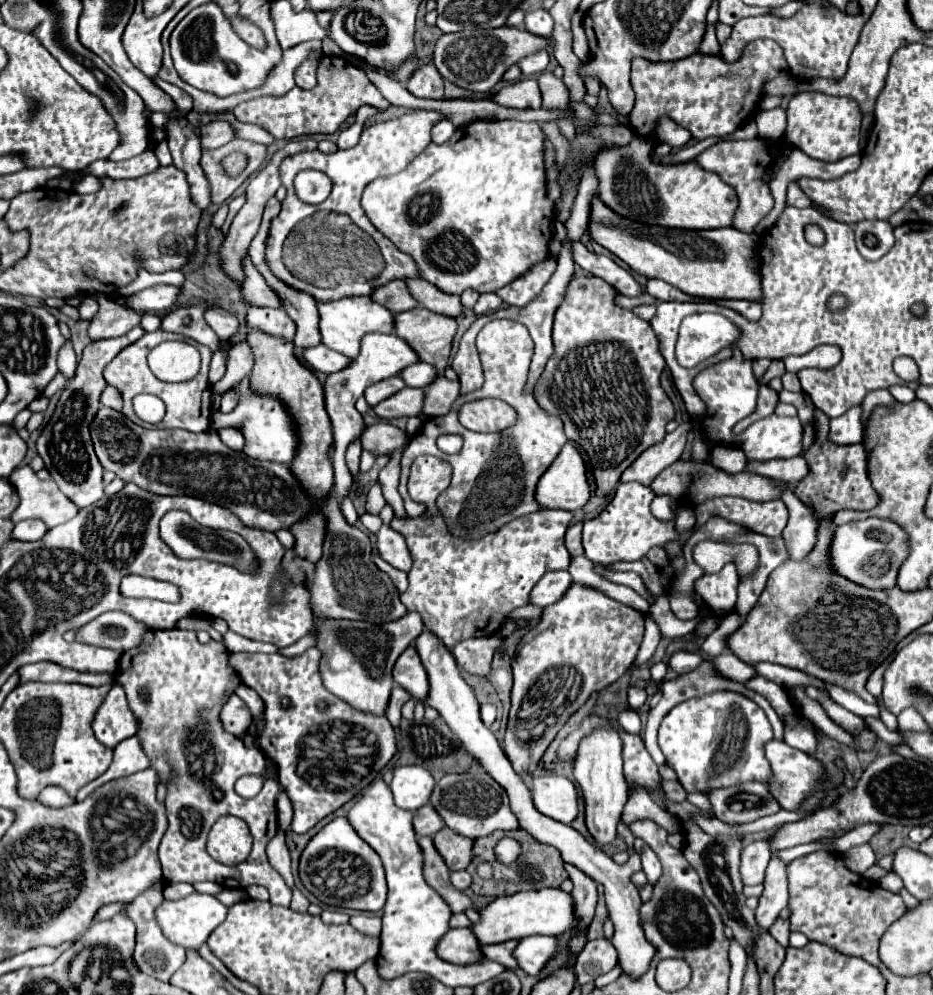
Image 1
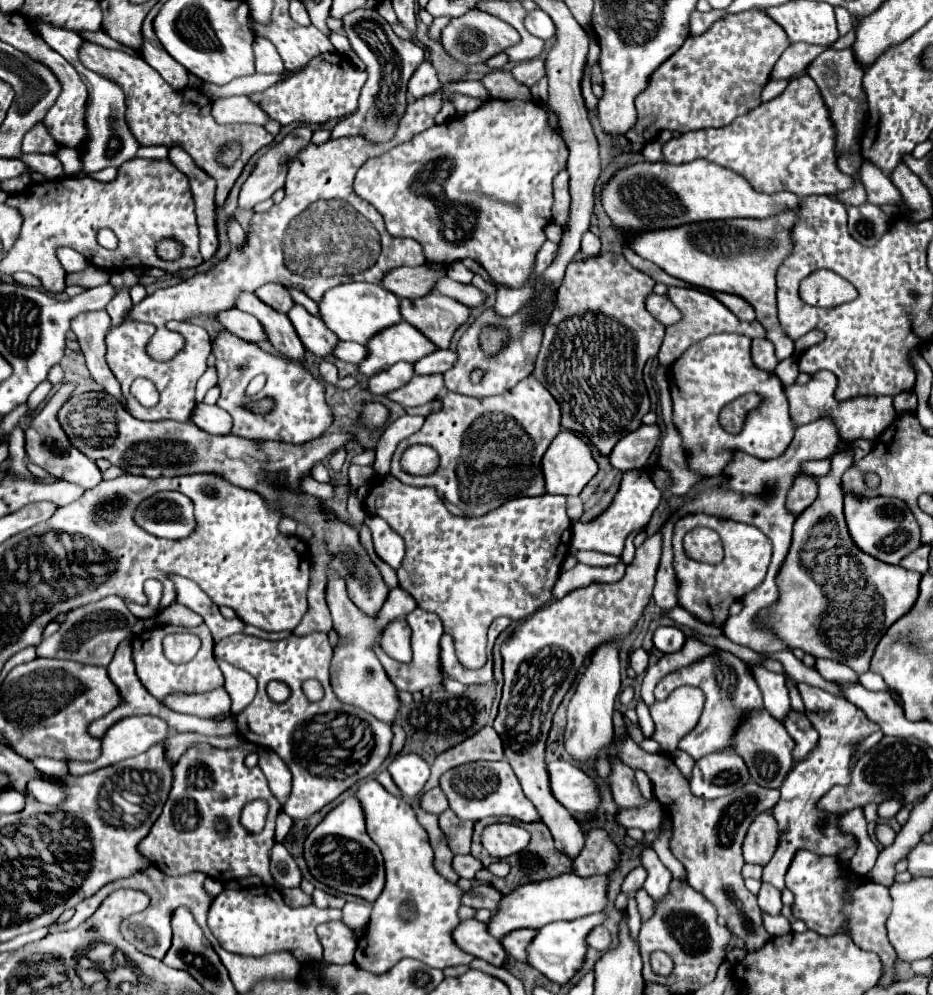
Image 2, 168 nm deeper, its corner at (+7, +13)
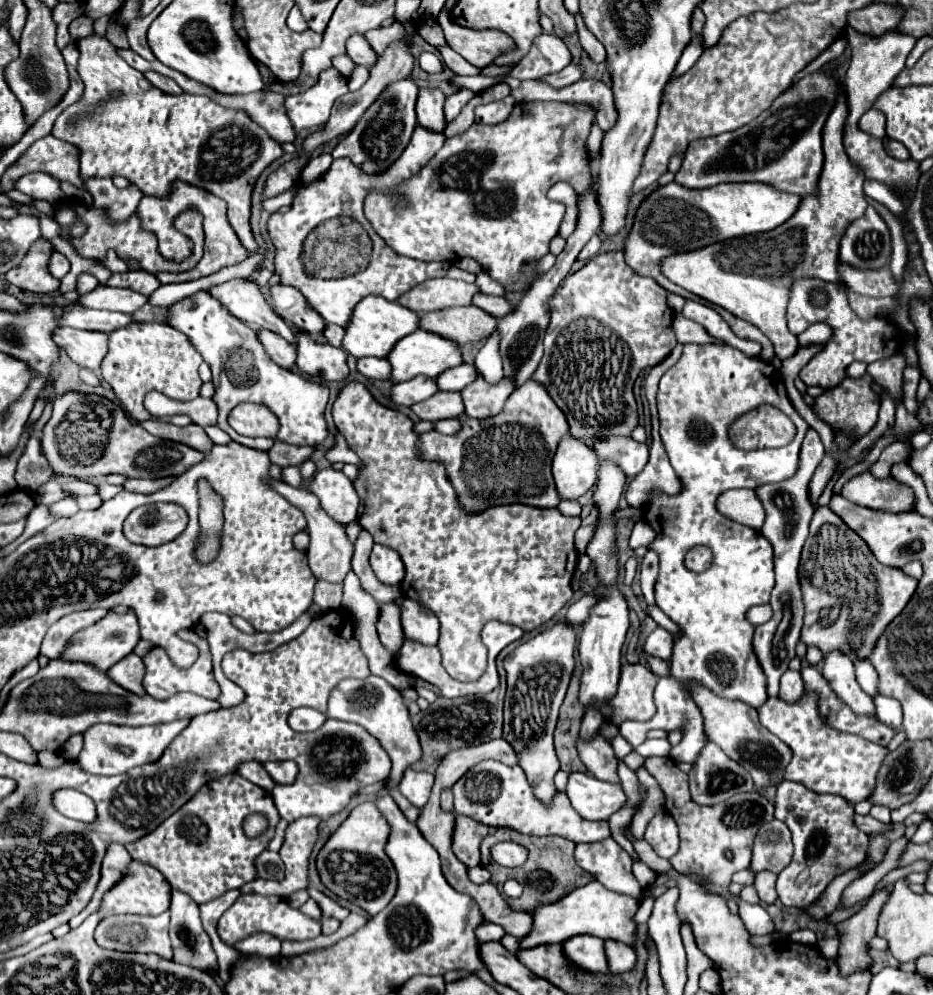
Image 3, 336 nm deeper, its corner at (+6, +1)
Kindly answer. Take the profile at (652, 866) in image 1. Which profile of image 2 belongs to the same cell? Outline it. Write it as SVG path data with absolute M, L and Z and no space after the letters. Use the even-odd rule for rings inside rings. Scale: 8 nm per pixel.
M646 847L642 851L642 865L648 871L648 879L644 883L646 893L654 901L662 901L668 895L668 891L670 891L672 873L664 867L664 863L658 859L658 855L656 855L656 851L652 847Z

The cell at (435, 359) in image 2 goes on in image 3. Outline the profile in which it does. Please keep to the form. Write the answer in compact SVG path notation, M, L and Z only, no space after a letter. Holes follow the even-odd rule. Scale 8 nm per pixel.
M457 365L457 367L441 373L435 381L441 391L457 391L457 389L463 389L465 385L473 383L475 377L477 377L477 371L473 365Z

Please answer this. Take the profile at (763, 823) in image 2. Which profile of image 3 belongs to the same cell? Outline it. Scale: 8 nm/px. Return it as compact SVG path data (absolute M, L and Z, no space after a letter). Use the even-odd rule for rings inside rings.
M773 819L771 823L765 823L755 837L751 871L779 873L785 865L789 865L791 855L793 855L793 843L787 825Z

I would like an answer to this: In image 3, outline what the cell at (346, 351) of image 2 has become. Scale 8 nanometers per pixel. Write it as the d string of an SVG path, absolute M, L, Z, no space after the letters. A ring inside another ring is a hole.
M361 357L357 359L357 371L369 379L389 379L391 365L387 359L379 357Z

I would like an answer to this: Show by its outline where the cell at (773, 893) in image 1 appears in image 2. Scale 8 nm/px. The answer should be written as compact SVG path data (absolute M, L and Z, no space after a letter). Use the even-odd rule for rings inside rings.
M798 683L798 691L804 699L806 715L810 723L820 733L818 747L804 759L802 763L796 763L794 769L788 773L784 783L780 785L780 801L774 805L772 813L780 825L780 845L770 859L770 863L764 867L762 879L772 883L778 889L784 889L784 875L794 859L794 853L800 849L808 849L816 855L838 855L844 849L852 847L856 843L856 835L844 833L838 823L838 813L828 813L818 809L820 797L832 789L834 785L848 785L850 781L850 753L852 745L866 739L866 735L872 735L880 727L874 721L868 721L868 717L850 701L832 695L820 687L812 687L808 683Z

